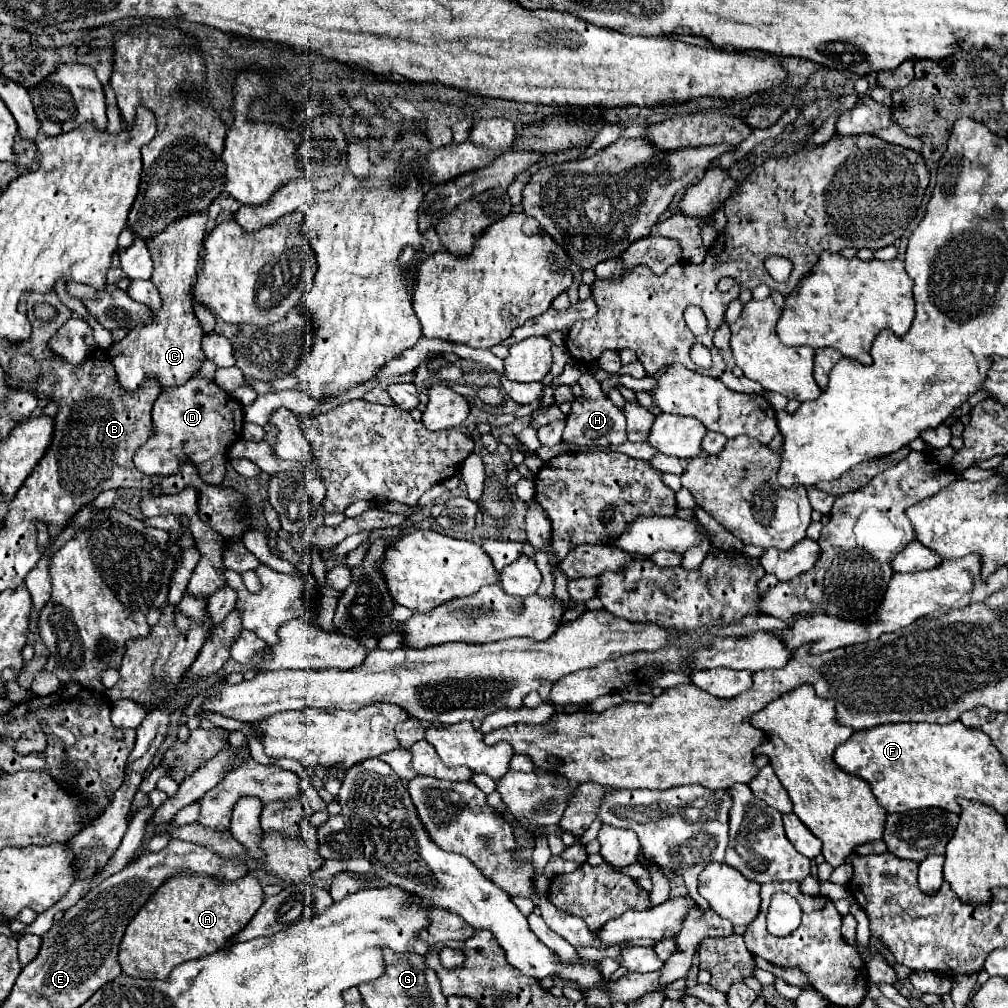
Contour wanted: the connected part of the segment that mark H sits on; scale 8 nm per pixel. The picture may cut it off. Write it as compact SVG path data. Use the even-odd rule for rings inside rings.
M584 373L578 379L578 385L582 387L582 395L574 397L572 401L572 409L568 413L566 419L566 429L564 429L564 441L570 443L578 443L578 445L622 445L628 441L626 435L626 417L622 413L622 409L618 409L610 397L606 397L600 389L600 383Z

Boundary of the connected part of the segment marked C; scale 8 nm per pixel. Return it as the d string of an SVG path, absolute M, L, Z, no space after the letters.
M190 215L172 223L164 233L148 243L154 261L152 283L162 297L162 309L156 311L156 323L138 325L120 343L108 347L108 355L118 373L118 383L126 391L136 391L148 379L158 381L160 391L174 385L184 385L206 361L202 351L202 327L192 309L192 285L200 261L202 237L206 233L206 215Z

